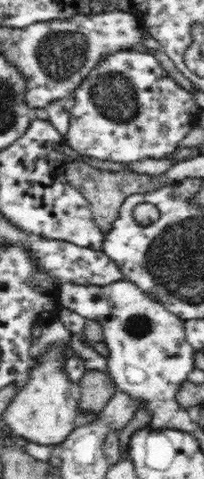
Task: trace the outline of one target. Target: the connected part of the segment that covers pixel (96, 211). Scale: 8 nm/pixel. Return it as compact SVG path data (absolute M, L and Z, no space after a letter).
M81 159L66 162L62 168L69 185L80 191L90 203L92 216L104 234L113 229L113 223L117 220L119 209L126 197L135 193L151 193L153 190L164 187L164 179L159 175L139 175L139 173L128 169L118 171L100 170L87 165Z

